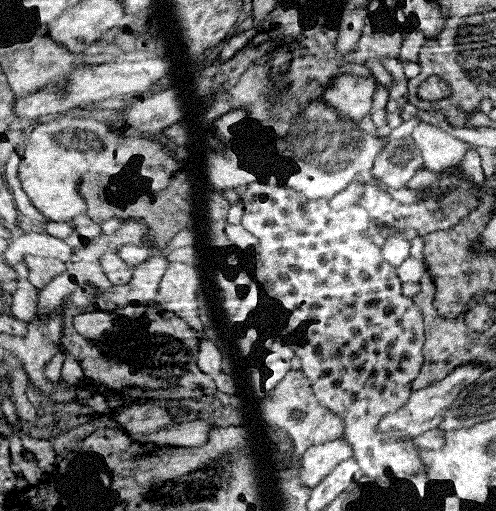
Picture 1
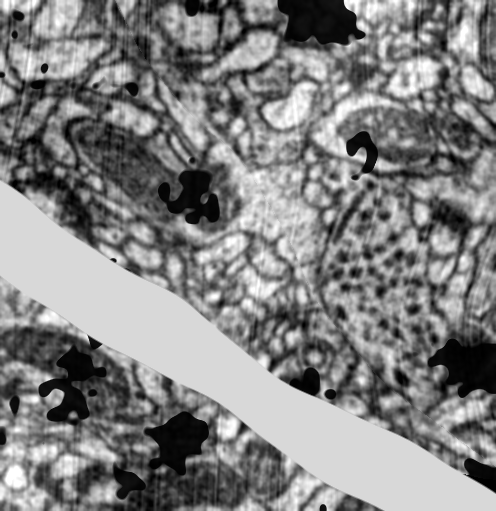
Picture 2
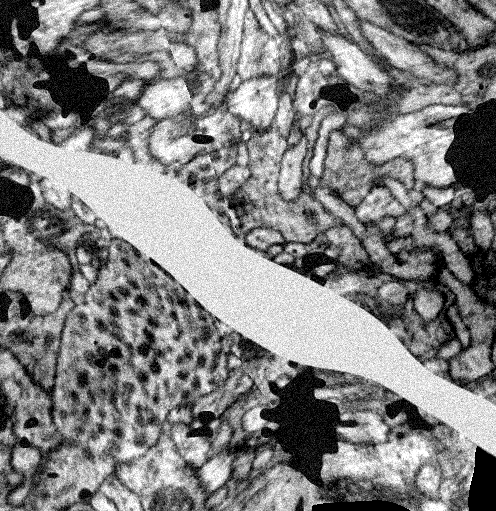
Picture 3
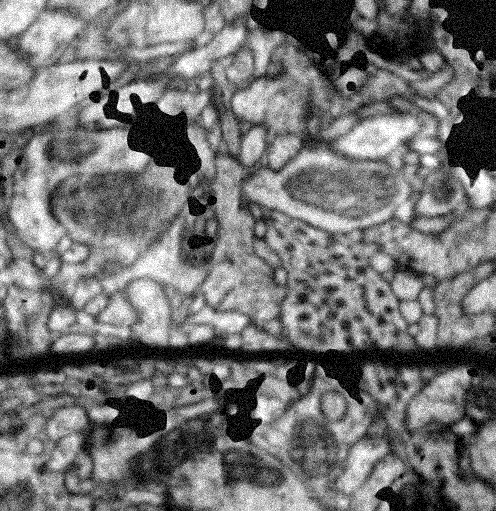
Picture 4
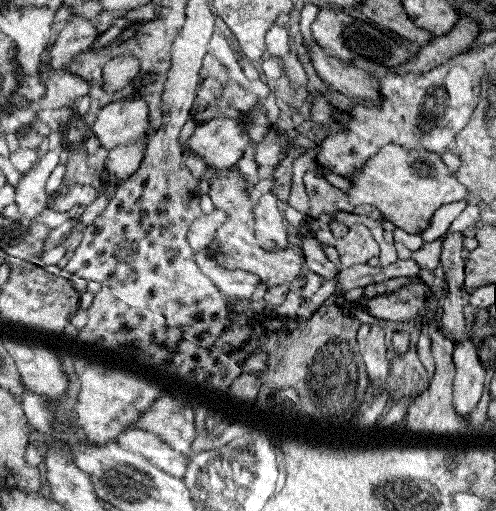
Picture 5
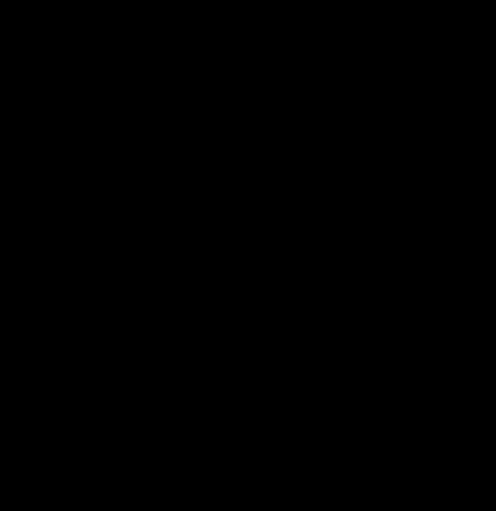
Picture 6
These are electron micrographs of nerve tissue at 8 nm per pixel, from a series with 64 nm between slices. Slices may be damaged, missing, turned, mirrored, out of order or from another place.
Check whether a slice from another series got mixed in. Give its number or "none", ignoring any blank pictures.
none

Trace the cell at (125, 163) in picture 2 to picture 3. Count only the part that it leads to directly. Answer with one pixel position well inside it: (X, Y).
(345, 173)

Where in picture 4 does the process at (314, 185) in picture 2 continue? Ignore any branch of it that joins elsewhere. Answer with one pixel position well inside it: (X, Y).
(262, 251)

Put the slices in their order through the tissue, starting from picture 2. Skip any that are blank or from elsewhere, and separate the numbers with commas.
2, 4, 1, 3, 5

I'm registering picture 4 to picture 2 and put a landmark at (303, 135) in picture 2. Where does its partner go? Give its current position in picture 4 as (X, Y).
(255, 181)

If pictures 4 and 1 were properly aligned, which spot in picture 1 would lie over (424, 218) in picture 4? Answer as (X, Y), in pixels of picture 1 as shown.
(393, 178)

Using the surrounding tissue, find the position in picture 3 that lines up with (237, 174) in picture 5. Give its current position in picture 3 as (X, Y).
(271, 132)

